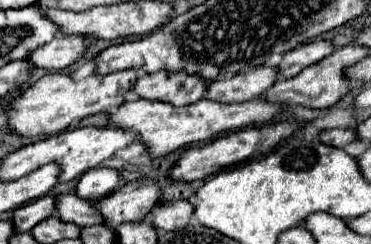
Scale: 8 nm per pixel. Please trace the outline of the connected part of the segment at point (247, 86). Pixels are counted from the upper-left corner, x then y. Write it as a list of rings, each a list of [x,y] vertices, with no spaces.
[[[254,67],[248,73],[238,73],[232,79],[214,81],[208,87],[208,99],[214,101],[246,101],[262,95],[276,83],[278,69],[276,67]]]

